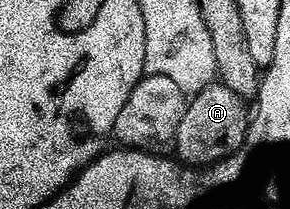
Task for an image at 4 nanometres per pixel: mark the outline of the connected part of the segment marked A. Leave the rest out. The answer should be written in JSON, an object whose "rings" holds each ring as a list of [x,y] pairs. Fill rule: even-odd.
{"rings":[[[211,83],[205,85],[199,93],[193,94],[187,100],[184,119],[180,119],[180,127],[176,127],[176,135],[172,142],[172,149],[175,149],[177,160],[187,165],[207,165],[211,161],[218,161],[227,153],[233,152],[241,147],[246,140],[246,126],[248,124],[247,102],[236,91],[232,91],[227,85]]]}

